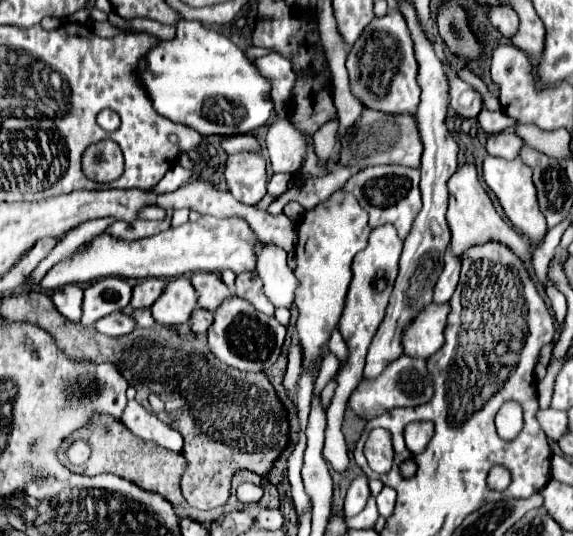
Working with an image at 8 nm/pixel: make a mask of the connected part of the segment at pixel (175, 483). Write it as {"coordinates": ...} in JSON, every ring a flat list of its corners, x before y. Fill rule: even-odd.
{"coordinates":[[107,416,105,420,101,420,99,424,89,424,85,426,85,430,79,430,79,434,91,434,91,444,93,444,93,456,89,458,89,462,85,464,85,468,79,468,75,472,79,474,87,474,87,476,97,476,97,474,115,474,121,478,131,480,133,484,137,484,139,488,145,488,147,492,157,492,161,494,165,500,169,500,173,506,181,504,181,470,185,468,185,460,181,454,159,448,157,444,147,444,141,438,135,438,119,420,115,420,113,416],[103,426,113,426,115,430,105,432]]}

